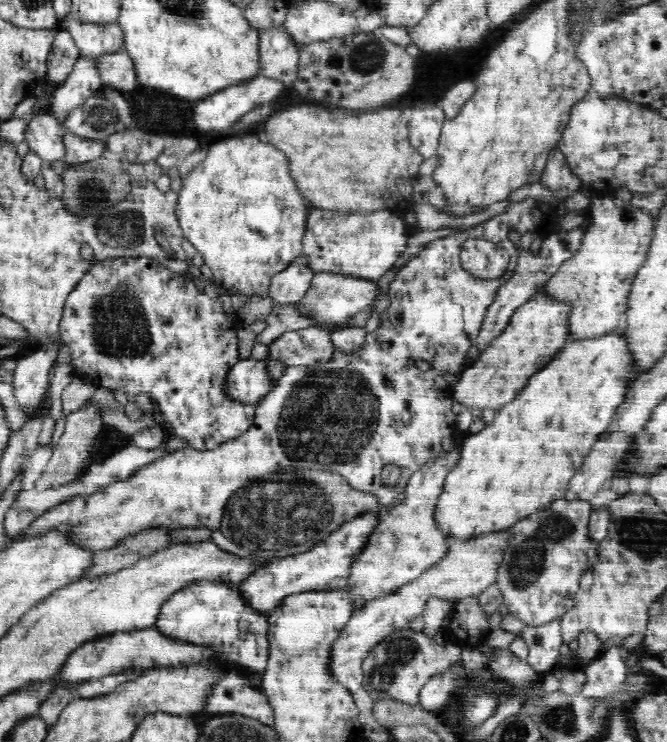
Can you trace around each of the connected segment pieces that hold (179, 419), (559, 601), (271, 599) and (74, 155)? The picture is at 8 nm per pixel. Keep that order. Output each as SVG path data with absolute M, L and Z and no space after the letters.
M118 257L115 259L106 259L96 263L88 271L79 283L68 293L64 303L62 316L59 322L58 336L68 344L71 352L70 364L76 371L77 377L84 377L94 381L95 385L111 390L121 390L129 395L137 395L140 392L146 392L149 396L154 397L157 404L163 411L164 422L175 427L175 434L184 438L190 444L190 448L198 450L208 450L220 446L228 438L236 437L240 432L244 432L255 414L255 405L248 406L236 402L229 402L222 394L222 384L228 368L236 364L237 359L237 338L236 331L241 326L240 321L233 322L222 309L222 302L218 299L212 299L201 293L194 285L193 281L184 278L181 274L168 268L164 262L160 262L155 257Z
M564 498L552 501L549 506L502 530L508 539L502 545L494 584L502 594L508 615L526 626L561 620L576 602L580 578L593 570L602 554L602 542L590 538L591 500Z
M368 513L343 524L304 553L274 558L272 562L268 562L239 585L238 591L241 598L250 609L261 616L268 616L283 604L287 596L347 588L356 558L364 550L368 537L376 526L375 515L377 514Z
M69 131L63 135L61 145L60 158L68 165L94 160L105 151L105 144L102 141L84 139Z

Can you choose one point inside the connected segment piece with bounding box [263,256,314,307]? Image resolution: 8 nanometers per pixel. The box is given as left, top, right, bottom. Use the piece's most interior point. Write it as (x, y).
(288, 287)

